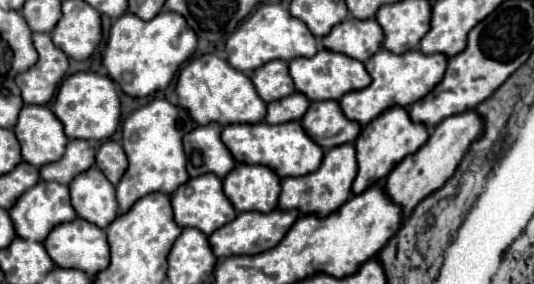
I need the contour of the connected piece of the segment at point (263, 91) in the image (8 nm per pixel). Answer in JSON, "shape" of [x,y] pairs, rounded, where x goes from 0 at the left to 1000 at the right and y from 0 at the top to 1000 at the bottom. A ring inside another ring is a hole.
{"shape":[[[507,211],[470,261],[470,282],[493,359],[511,359],[552,324],[541,225],[534,211]]]}

